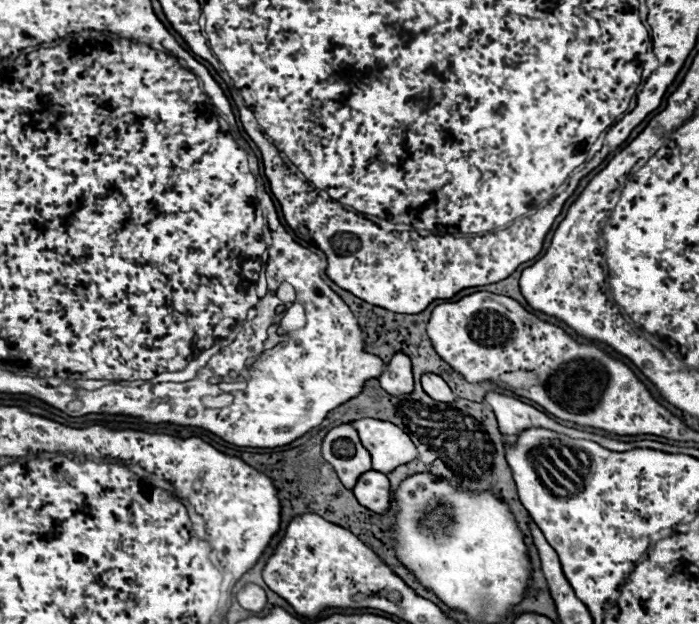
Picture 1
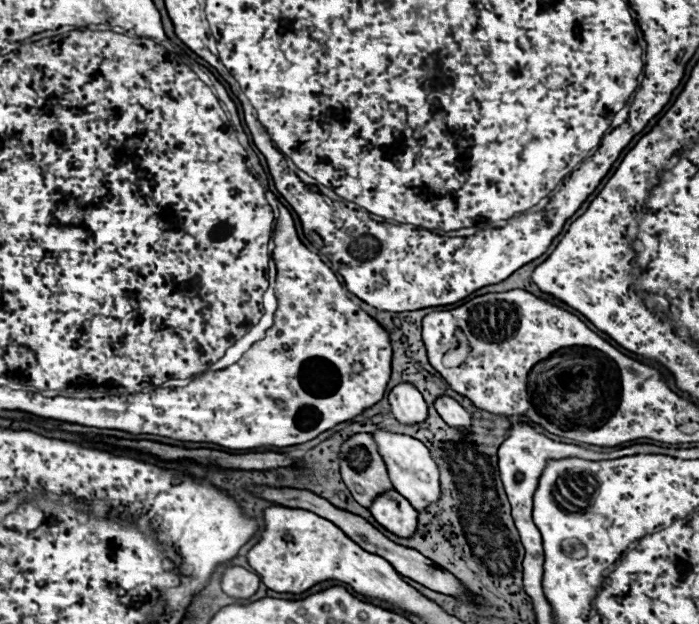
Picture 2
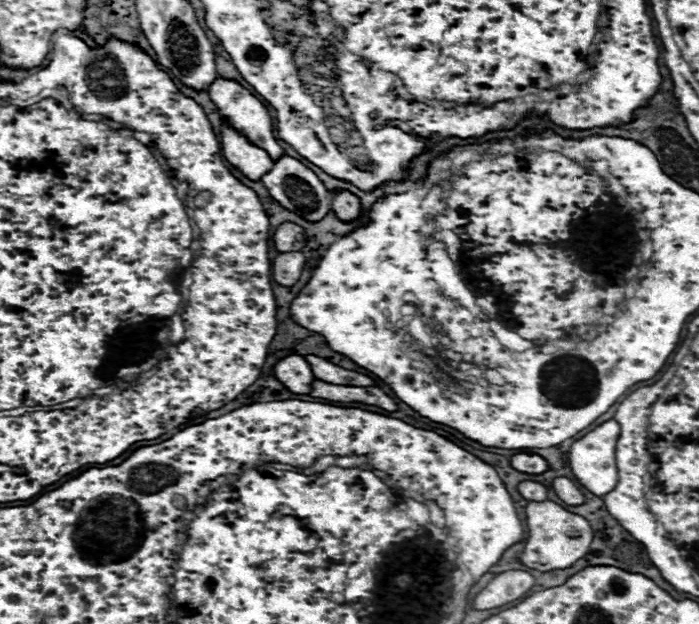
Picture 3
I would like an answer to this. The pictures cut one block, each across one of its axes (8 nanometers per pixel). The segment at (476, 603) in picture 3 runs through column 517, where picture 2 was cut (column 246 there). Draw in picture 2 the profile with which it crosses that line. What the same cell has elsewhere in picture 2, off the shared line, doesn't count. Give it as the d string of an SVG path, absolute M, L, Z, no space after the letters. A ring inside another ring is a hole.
M230 566L222 572L222 590L232 598L250 598L256 594L260 578L246 568Z

